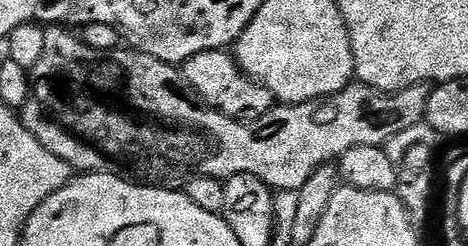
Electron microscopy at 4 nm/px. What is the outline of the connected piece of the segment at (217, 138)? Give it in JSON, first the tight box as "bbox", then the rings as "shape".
{"bbox":[20,27,431,191],"shape":[[[50,27],[46,29],[44,52],[40,55],[40,63],[36,63],[36,67],[30,74],[30,98],[26,100],[25,105],[20,110],[22,124],[26,126],[26,130],[32,135],[36,135],[36,139],[44,148],[52,151],[52,155],[67,161],[71,170],[77,171],[79,174],[111,173],[117,177],[123,177],[125,181],[133,181],[140,185],[150,185],[153,189],[173,189],[178,191],[185,186],[187,181],[191,181],[194,177],[225,179],[243,173],[244,175],[256,175],[264,184],[270,186],[271,190],[290,189],[290,191],[297,191],[300,187],[304,187],[304,183],[308,183],[312,171],[316,171],[322,165],[337,162],[346,151],[354,147],[368,147],[369,145],[382,147],[387,144],[385,141],[390,141],[393,137],[398,137],[401,133],[408,132],[413,125],[419,124],[421,126],[426,116],[426,108],[430,98],[431,86],[426,83],[413,85],[407,89],[400,90],[398,93],[380,93],[377,89],[367,85],[351,83],[349,87],[342,89],[336,95],[320,101],[309,101],[299,105],[275,104],[274,108],[269,109],[262,116],[260,123],[247,123],[245,121],[237,121],[236,119],[228,119],[228,115],[220,115],[220,111],[203,105],[198,100],[198,96],[192,91],[192,87],[188,87],[188,83],[184,79],[179,66],[170,65],[167,61],[156,59],[152,55],[143,53],[133,47],[95,51],[95,49],[88,47],[82,42],[81,36],[74,34],[73,37],[70,33],[73,32],[66,27]]]}

